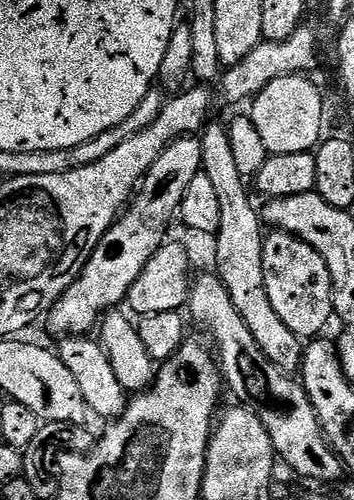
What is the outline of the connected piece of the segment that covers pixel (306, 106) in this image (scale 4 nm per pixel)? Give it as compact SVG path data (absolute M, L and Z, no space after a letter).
M305 74L275 78L251 101L251 119L263 146L270 154L299 154L313 152L322 143L321 127L325 124L325 100Z

